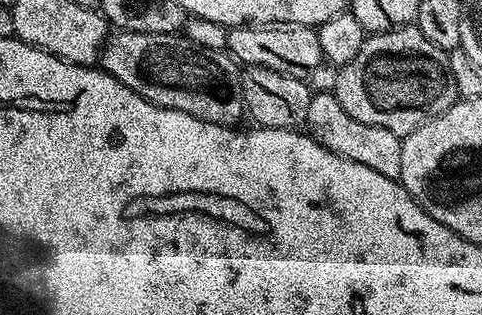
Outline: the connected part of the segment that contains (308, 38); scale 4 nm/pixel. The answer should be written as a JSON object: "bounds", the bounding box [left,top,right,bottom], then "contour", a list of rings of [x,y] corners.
{"bounds":[228,23,323,80],"contour":[[[298,23],[246,25],[230,27],[228,33],[228,54],[233,54],[245,67],[266,67],[296,79],[308,80],[309,74],[323,62],[317,27],[308,27]]]}

